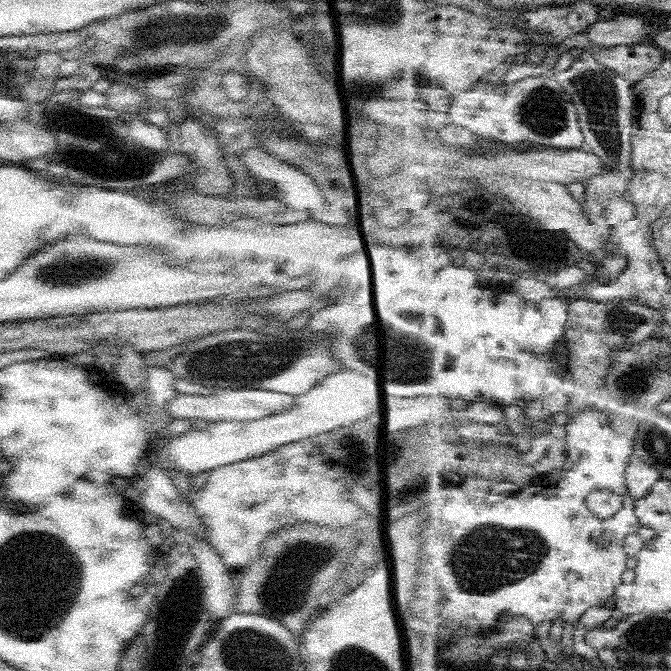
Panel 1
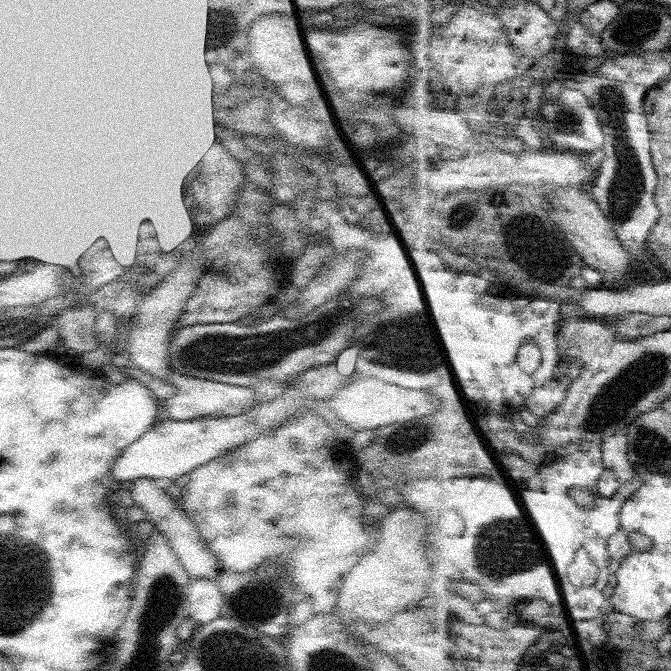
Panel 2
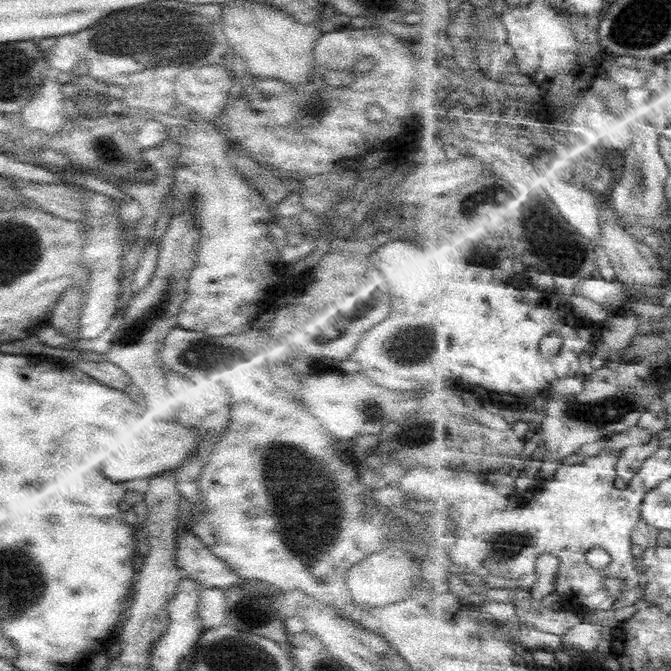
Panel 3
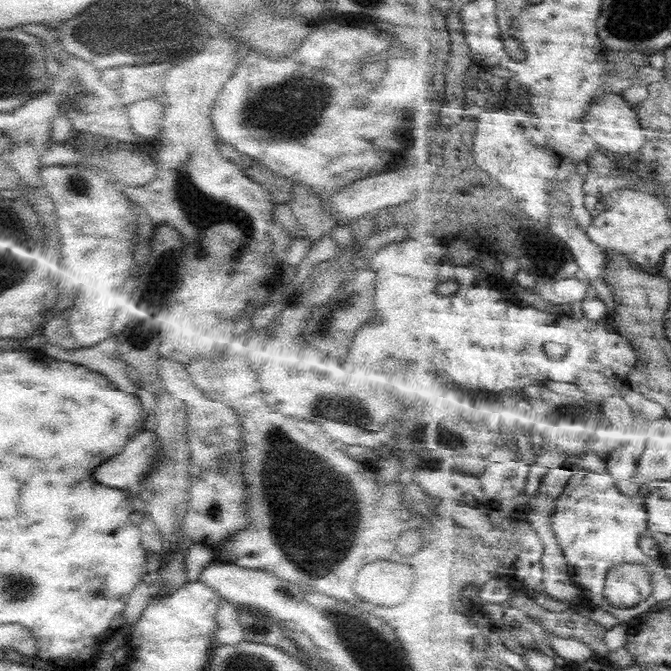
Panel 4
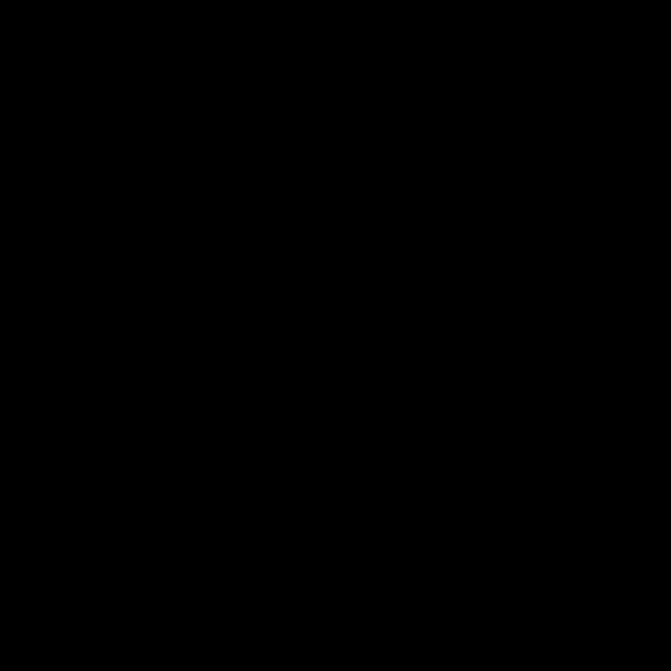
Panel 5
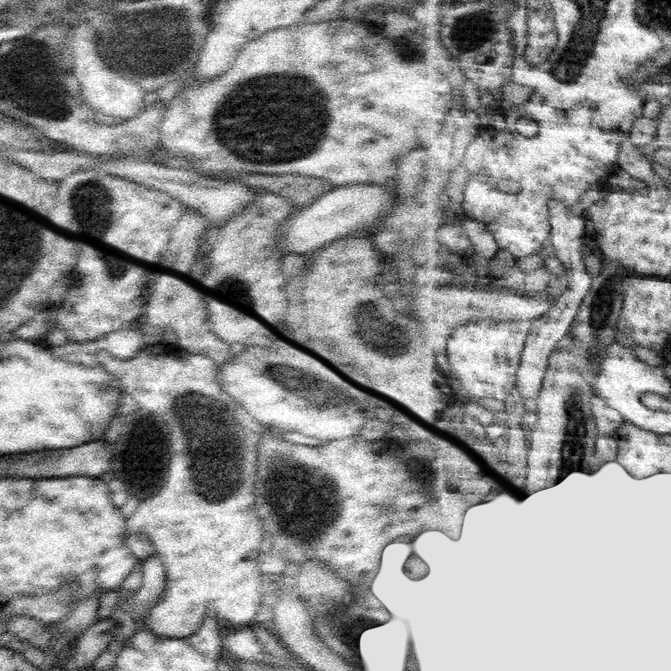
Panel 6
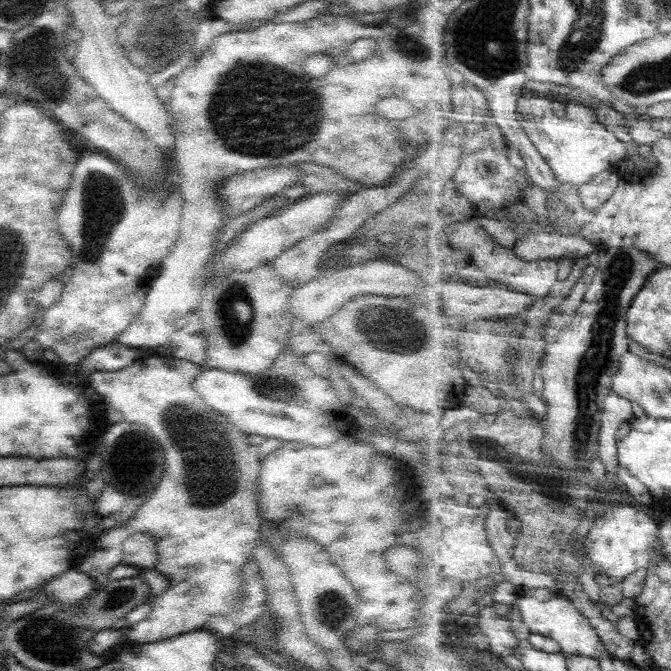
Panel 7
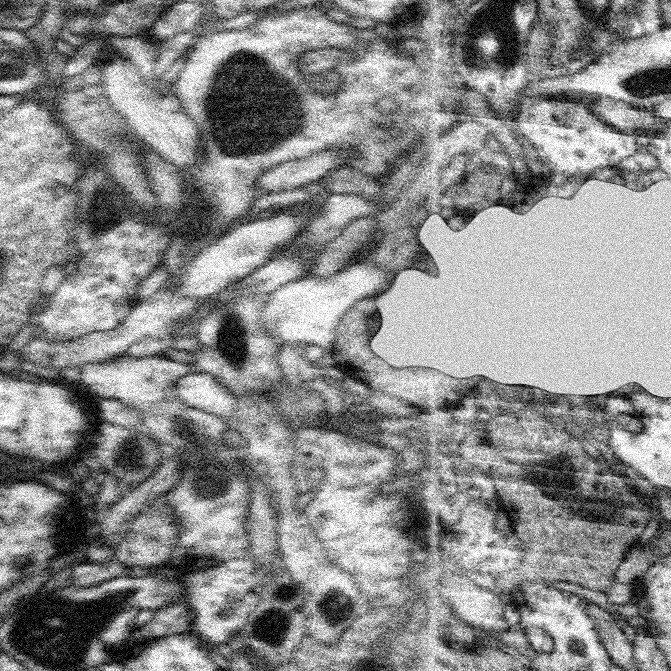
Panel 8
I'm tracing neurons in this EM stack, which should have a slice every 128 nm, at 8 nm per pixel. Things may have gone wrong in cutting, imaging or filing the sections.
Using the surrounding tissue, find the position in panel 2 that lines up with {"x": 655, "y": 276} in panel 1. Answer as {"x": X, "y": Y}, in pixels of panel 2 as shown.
{"x": 651, "y": 280}

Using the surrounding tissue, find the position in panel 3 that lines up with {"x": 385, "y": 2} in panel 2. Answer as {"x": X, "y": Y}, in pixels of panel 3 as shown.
{"x": 392, "y": 0}

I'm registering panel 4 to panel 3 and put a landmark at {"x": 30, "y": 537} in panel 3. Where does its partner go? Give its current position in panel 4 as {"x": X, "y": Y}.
{"x": 38, "y": 543}

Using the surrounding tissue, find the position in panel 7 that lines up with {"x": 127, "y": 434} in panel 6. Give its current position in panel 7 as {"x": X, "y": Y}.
{"x": 122, "y": 443}

